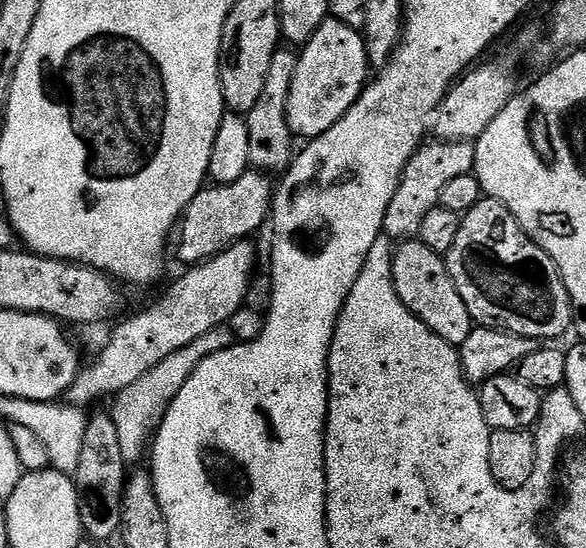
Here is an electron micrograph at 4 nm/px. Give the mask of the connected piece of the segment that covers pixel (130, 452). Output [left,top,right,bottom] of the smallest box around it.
[113,326,233,465]

